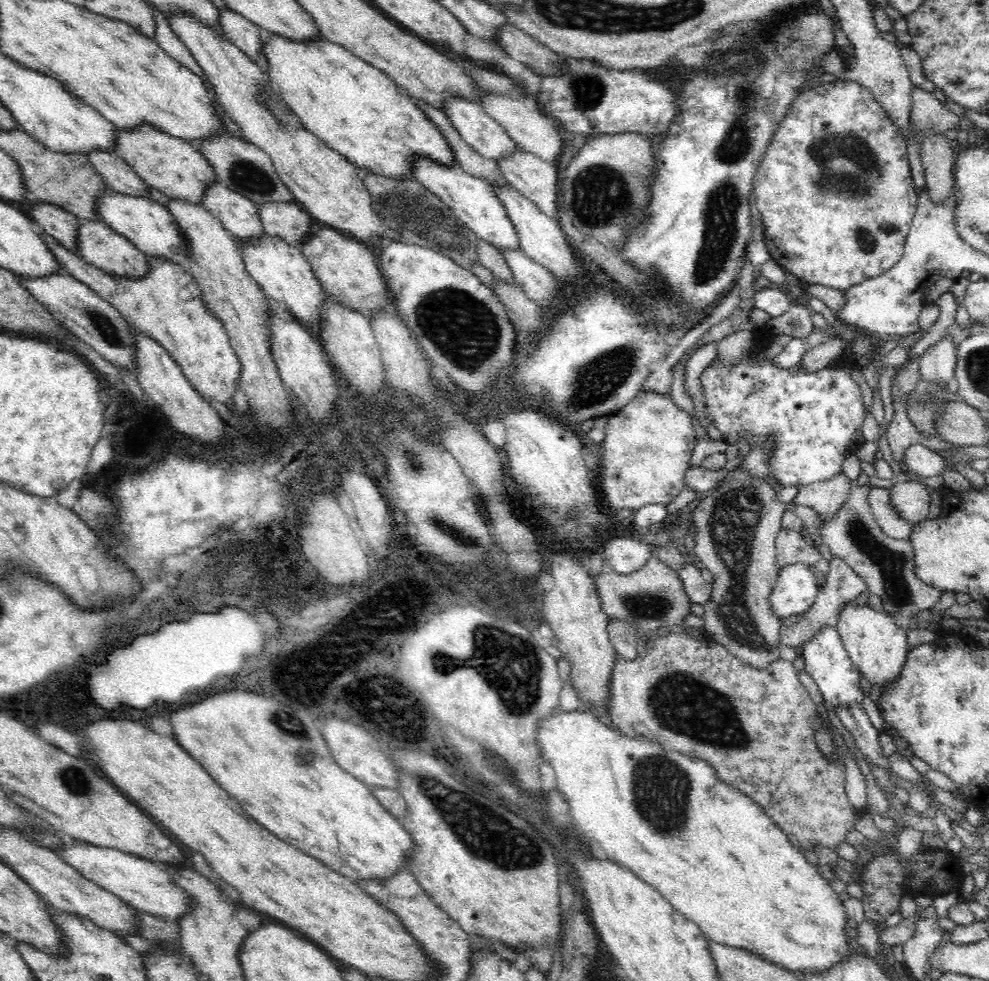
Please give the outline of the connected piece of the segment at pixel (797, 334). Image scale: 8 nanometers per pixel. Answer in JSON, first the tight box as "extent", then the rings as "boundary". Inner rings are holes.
{"extent":[765,304,814,338],"boundary":[[[802,304],[791,305],[791,307],[778,318],[770,317],[765,326],[771,330],[775,336],[788,334],[795,338],[807,337],[814,328],[812,323],[812,312]]]}

